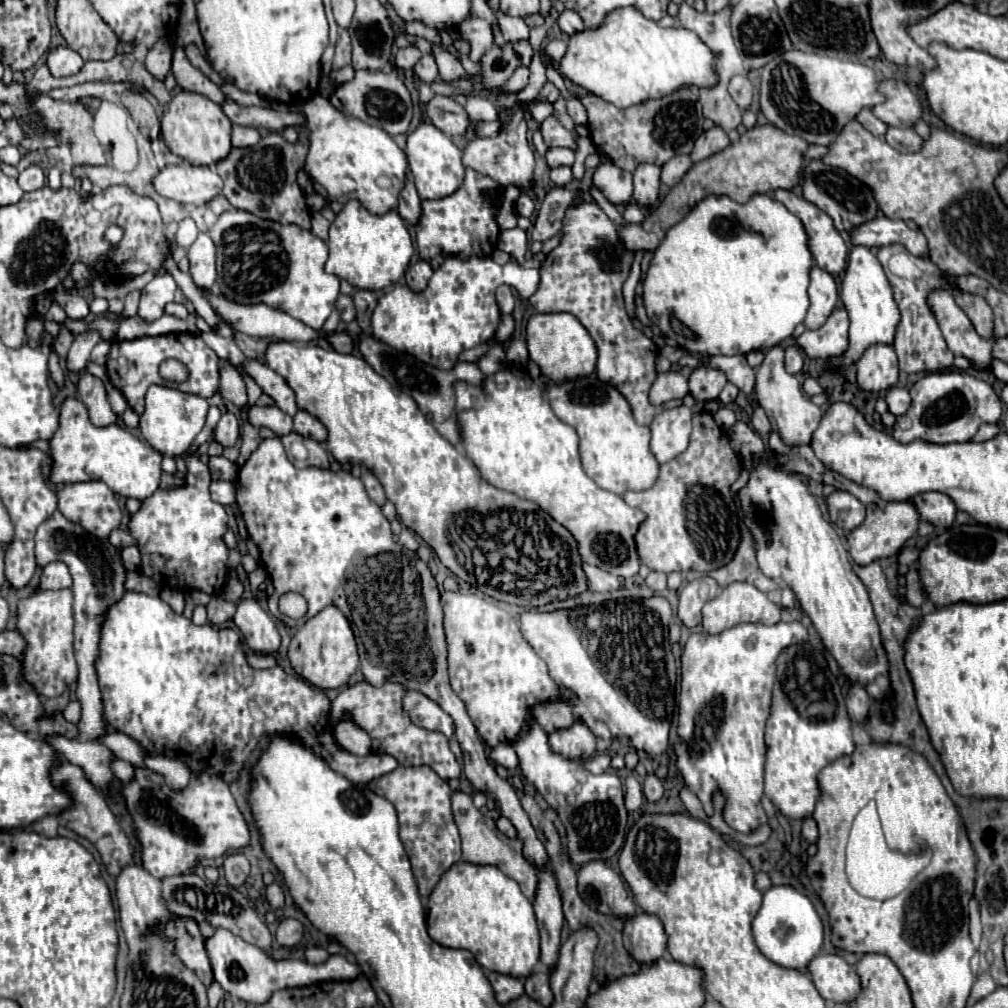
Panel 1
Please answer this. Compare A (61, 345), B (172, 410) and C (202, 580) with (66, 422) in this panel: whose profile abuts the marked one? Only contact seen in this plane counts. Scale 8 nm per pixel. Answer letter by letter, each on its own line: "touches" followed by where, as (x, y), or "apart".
A: apart
B: touches (150, 445)
C: touches (149, 495)

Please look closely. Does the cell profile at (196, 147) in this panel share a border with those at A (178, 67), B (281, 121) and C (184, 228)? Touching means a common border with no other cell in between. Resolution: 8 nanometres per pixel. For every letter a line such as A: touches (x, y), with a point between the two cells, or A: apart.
A: touches (202, 95)
B: touches (226, 115)
C: apart

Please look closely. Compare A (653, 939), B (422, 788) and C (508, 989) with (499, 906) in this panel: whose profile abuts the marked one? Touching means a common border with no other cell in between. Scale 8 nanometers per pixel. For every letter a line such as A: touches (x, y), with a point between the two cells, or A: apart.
A: apart
B: touches (439, 879)
C: touches (504, 974)

